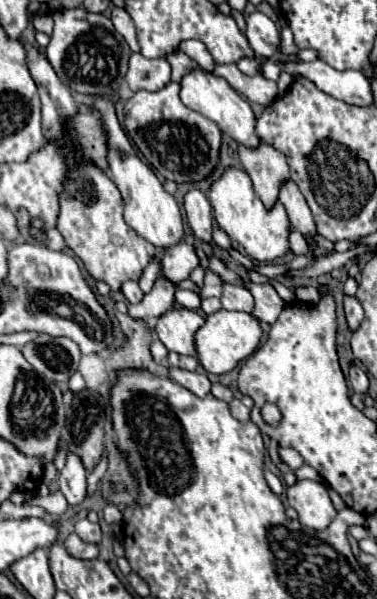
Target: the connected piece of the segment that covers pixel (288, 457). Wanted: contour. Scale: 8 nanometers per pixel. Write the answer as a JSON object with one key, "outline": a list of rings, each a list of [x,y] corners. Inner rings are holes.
{"outline":[[[278,447],[278,452],[283,461],[292,469],[296,470],[304,464],[303,458],[291,448]]]}

